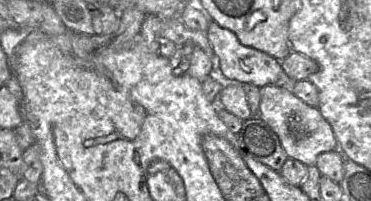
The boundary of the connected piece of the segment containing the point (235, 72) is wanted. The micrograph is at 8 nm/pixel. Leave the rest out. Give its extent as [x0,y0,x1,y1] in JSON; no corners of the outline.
[206,20,283,88]

